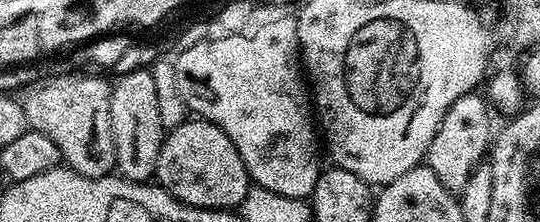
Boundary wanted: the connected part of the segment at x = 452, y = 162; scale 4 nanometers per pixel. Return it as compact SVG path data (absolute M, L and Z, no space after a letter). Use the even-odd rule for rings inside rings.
M478 93L461 95L444 113L436 137L432 137L432 145L428 145L424 163L432 169L432 173L436 173L446 191L460 193L464 185L468 185L468 177L475 167L487 158L491 146L490 111L485 101Z

